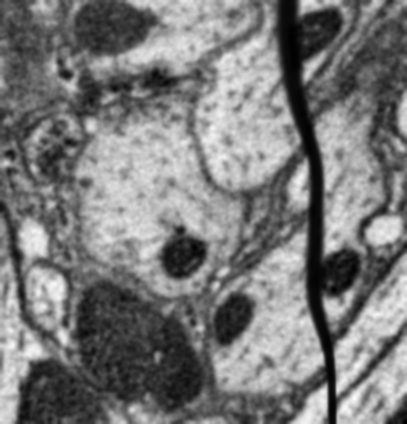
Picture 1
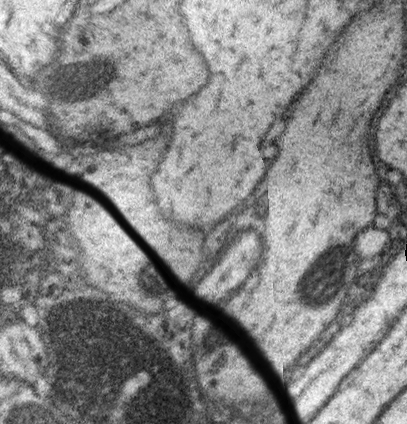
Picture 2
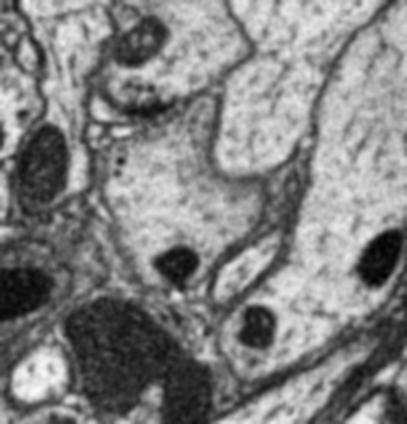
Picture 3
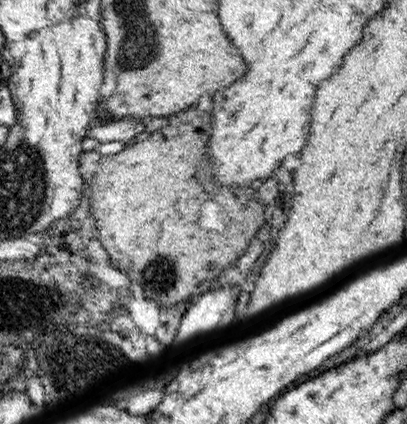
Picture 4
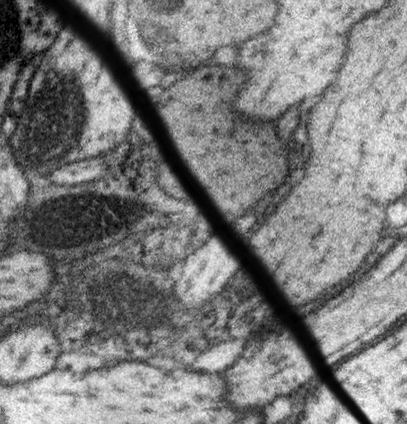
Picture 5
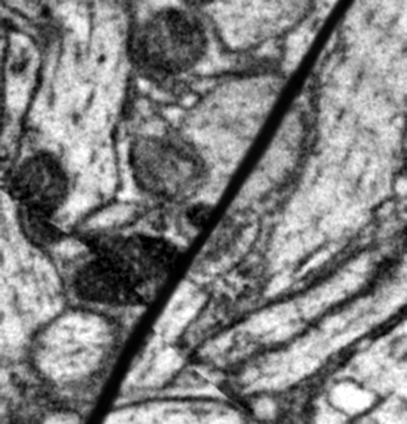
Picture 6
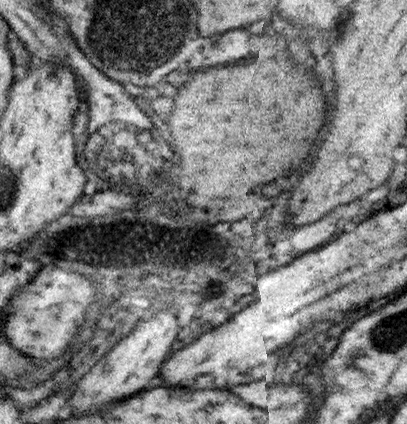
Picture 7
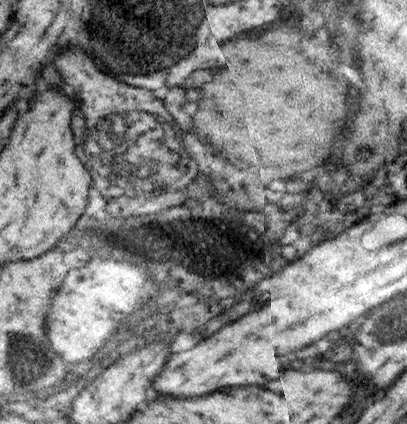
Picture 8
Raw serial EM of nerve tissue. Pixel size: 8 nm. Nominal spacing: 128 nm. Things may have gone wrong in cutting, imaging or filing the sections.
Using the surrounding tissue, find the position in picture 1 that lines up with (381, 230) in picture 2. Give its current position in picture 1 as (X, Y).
(402, 212)

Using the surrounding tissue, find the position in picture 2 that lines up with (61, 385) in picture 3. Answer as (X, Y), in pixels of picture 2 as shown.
(37, 384)

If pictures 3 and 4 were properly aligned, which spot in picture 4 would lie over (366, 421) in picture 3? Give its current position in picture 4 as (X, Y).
(315, 411)

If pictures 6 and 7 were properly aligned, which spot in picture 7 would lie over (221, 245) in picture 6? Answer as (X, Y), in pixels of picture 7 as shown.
(211, 247)

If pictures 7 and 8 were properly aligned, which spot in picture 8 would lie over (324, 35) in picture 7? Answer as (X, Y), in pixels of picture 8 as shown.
(328, 27)

